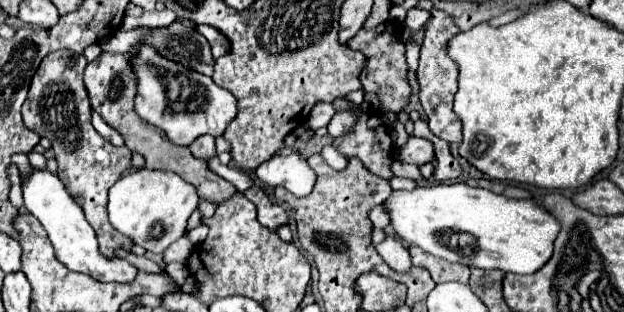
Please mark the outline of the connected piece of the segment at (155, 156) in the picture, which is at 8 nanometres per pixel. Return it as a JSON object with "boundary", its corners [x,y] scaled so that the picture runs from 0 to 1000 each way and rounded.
{"boundary":[[[162,170],[152,196],[146,196],[136,221],[136,279],[139,279],[149,356],[155,356],[171,401],[178,401],[184,420],[194,426],[194,439],[200,446],[200,465],[210,484],[223,484],[232,503],[236,542],[261,542],[261,548],[284,554],[300,587],[313,593],[316,625],[322,638],[332,638],[345,657],[367,644],[373,631],[373,619],[380,619],[380,606],[367,580],[338,554],[332,542],[332,522],[325,510],[309,503],[300,471],[271,458],[271,446],[264,439],[264,426],[258,413],[220,381],[220,369],[213,356],[216,266],[213,266],[213,228],[207,228],[207,176],[204,170],[194,170],[194,176],[165,176]]]}

